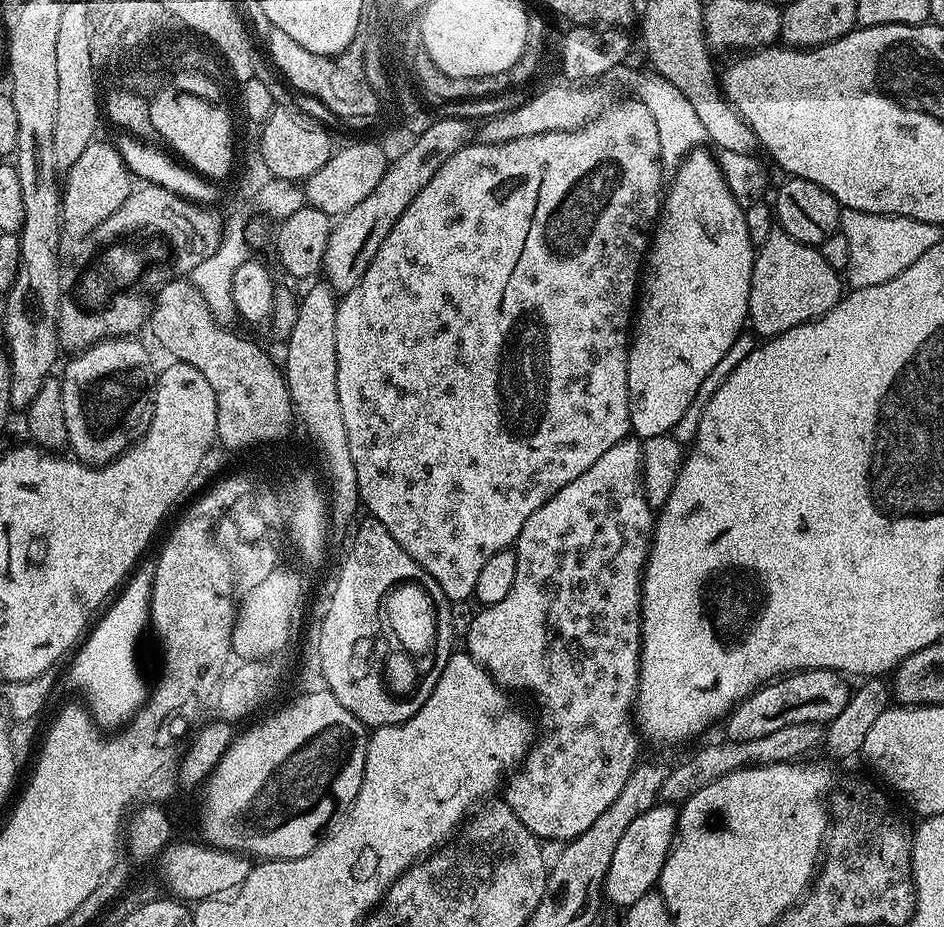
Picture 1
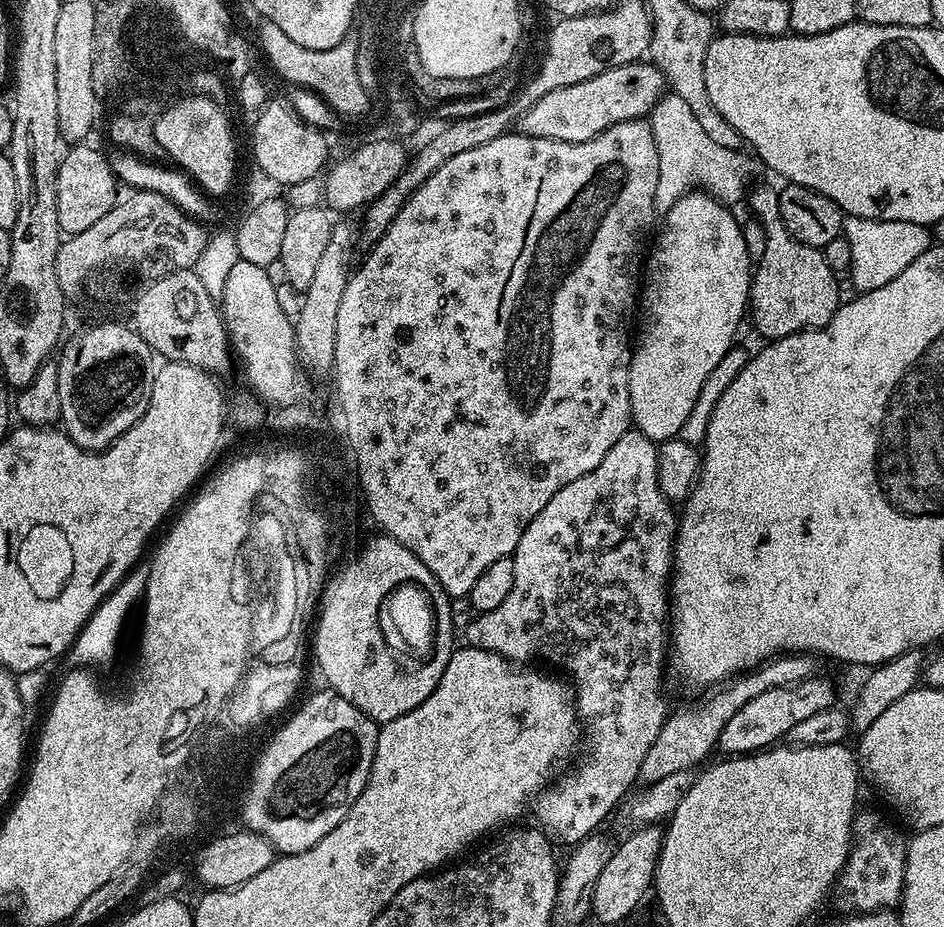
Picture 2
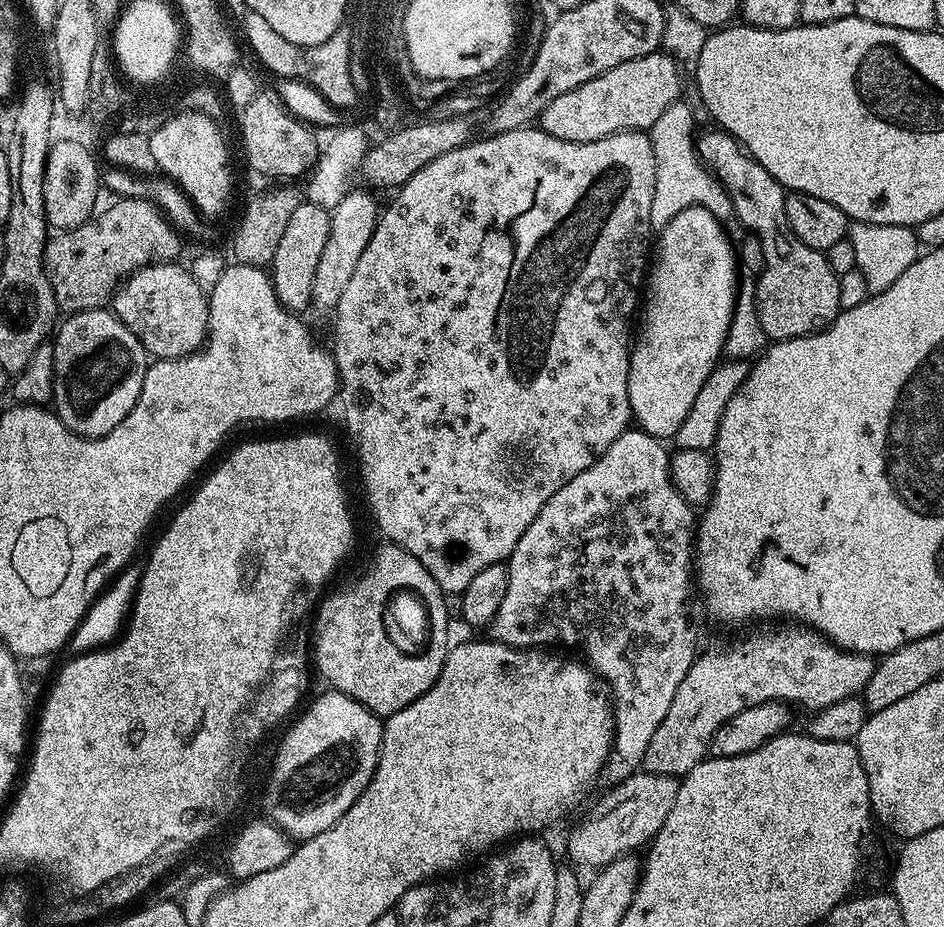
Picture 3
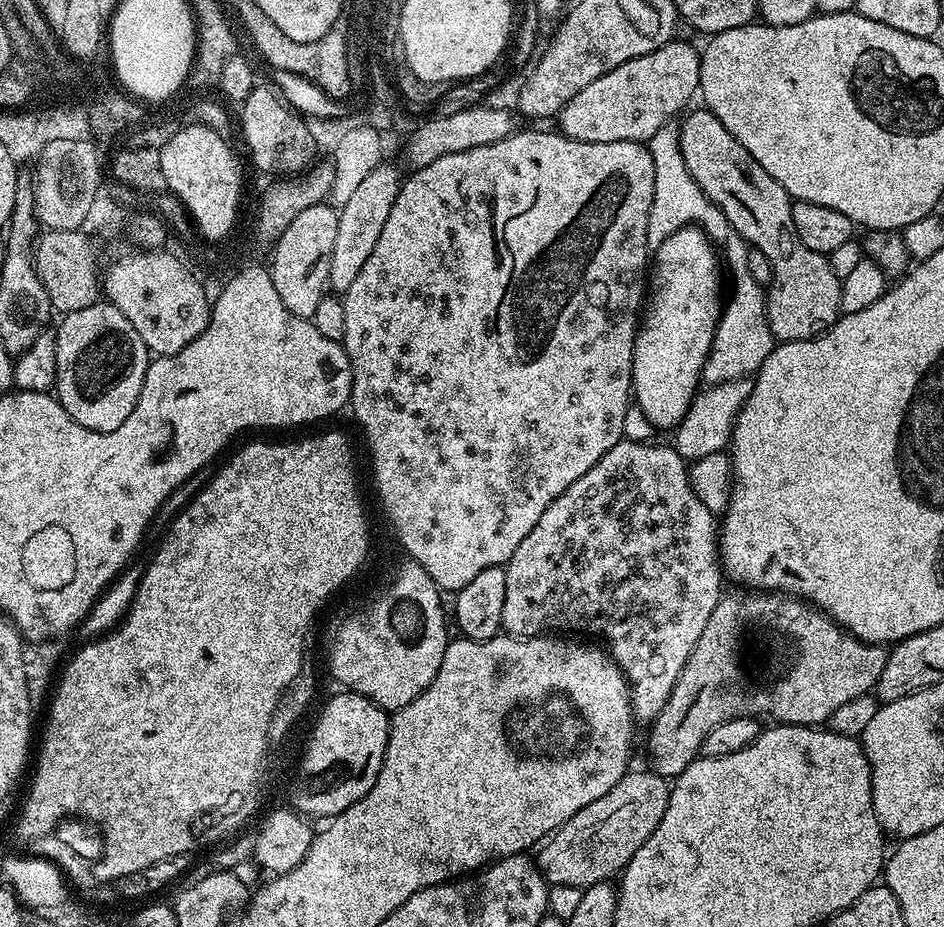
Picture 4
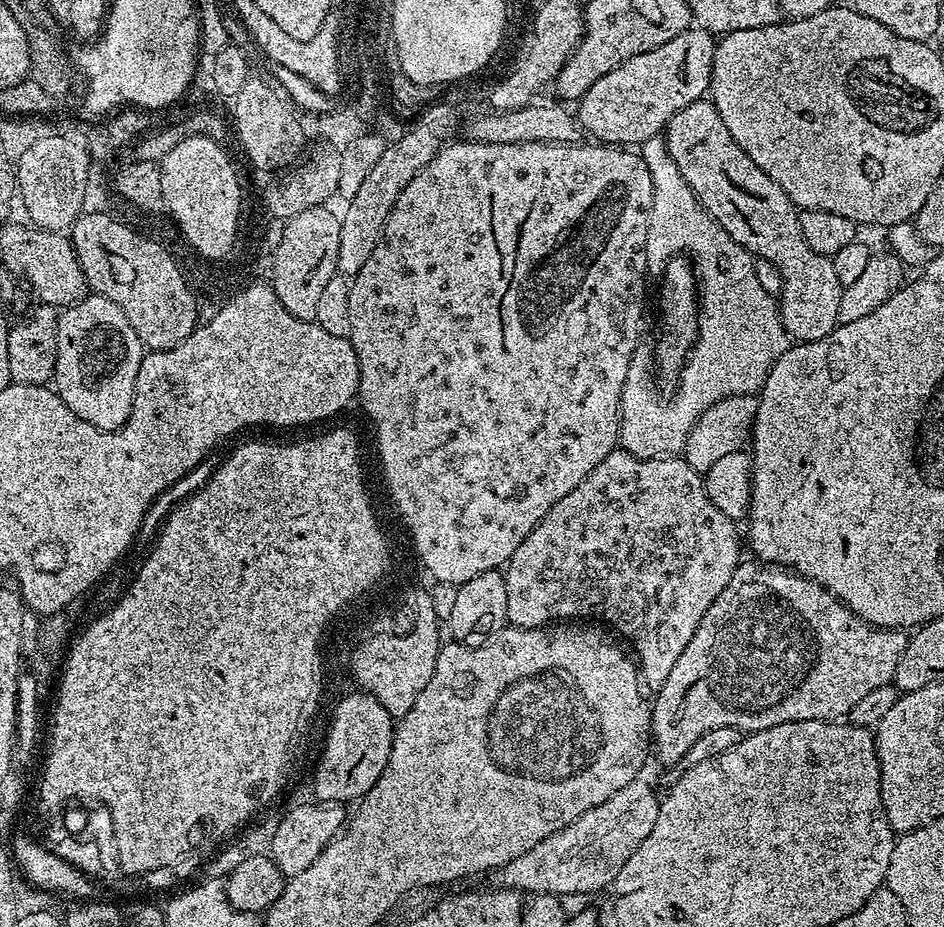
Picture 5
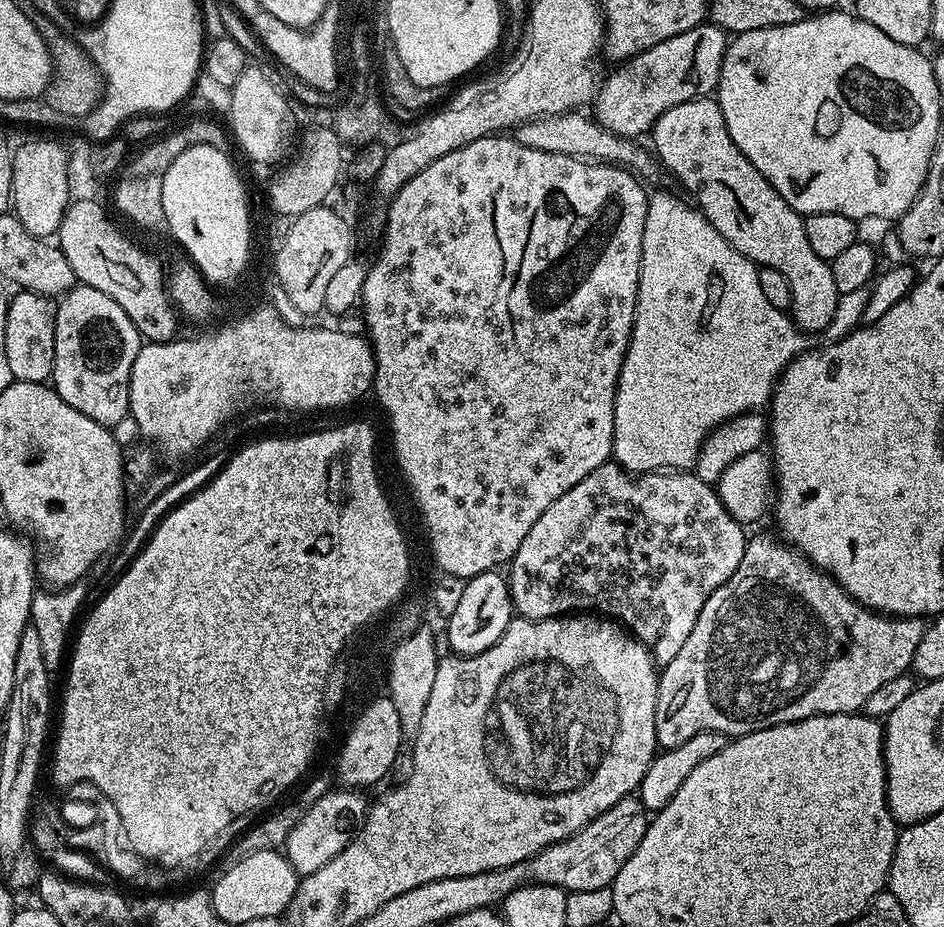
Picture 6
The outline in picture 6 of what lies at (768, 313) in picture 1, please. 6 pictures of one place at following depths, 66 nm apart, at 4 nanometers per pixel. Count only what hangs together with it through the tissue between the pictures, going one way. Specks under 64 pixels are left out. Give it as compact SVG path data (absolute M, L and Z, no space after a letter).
M700 96L697 100L670 106L670 110L666 110L666 114L662 114L662 118L658 118L652 127L650 139L657 161L680 179L681 186L689 192L687 195L712 223L714 230L718 230L718 234L722 234L722 238L726 238L734 250L753 260L760 268L772 267L786 278L790 284L792 323L805 334L827 333L841 295L838 286L834 286L832 265L814 254L806 238L804 216L795 212L786 198L782 198L782 194L778 194L778 190L774 190L774 186L770 186L770 182L766 182L766 178L754 170L746 154L734 146L734 138L730 138L730 130L726 130L726 118L722 118L722 110L715 99Z

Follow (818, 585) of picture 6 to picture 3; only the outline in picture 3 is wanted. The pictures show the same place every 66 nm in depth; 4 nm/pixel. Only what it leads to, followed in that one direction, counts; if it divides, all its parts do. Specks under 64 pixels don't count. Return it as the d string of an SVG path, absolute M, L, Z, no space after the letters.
M792 622L761 628L764 628L761 632L738 637L733 644L716 644L697 655L686 678L682 678L682 686L678 686L678 694L674 694L674 702L670 702L670 711L666 718L662 718L662 726L654 730L654 738L650 738L650 746L646 746L643 771L682 778L709 755L714 734L722 725L734 718L734 714L750 710L750 706L778 700L789 706L797 704L800 708L815 710L831 706L833 702L842 702L842 698L863 693L866 682L870 682L873 657L847 652L845 648L829 642L815 628L797 626Z

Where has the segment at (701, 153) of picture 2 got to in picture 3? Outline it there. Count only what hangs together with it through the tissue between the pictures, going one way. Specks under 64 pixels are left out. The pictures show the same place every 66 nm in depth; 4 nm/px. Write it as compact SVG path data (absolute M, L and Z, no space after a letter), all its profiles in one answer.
M685 102L666 106L658 122L650 130L654 146L654 202L650 202L650 222L653 229L663 230L687 208L705 208L718 218L725 230L737 223L736 211L728 192L696 152L696 136L692 132L692 108Z

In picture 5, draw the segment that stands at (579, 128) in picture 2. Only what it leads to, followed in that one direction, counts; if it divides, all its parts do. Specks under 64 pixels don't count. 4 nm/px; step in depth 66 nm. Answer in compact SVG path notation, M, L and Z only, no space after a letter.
M690 26L678 38L670 38L670 42L662 42L654 50L646 50L646 54L634 54L634 58L626 58L622 66L614 66L610 74L602 74L590 90L578 101L578 123L585 133L588 132L593 141L613 146L639 146L650 138L661 135L668 127L670 118L682 110L682 106L690 106L690 102L705 99L712 86L712 66L717 37L706 30Z

